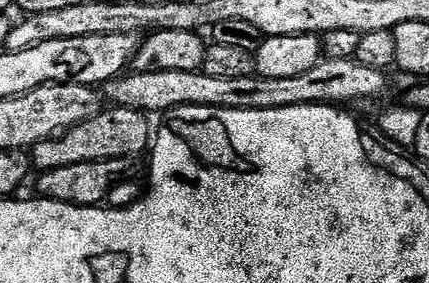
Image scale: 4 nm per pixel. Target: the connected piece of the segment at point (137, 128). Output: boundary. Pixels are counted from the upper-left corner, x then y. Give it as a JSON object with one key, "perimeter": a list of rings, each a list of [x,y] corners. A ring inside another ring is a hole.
{"perimeter":[[[106,107],[100,115],[96,115],[92,119],[88,119],[84,123],[80,123],[76,127],[72,127],[69,131],[60,137],[49,137],[40,143],[36,143],[30,150],[30,160],[33,168],[39,174],[48,171],[56,171],[56,167],[72,167],[72,163],[88,163],[89,161],[111,161],[112,159],[120,159],[121,157],[129,157],[137,159],[142,152],[145,154],[152,145],[152,129],[150,133],[150,125],[147,114],[142,113],[138,109],[120,109],[117,107]]]}

